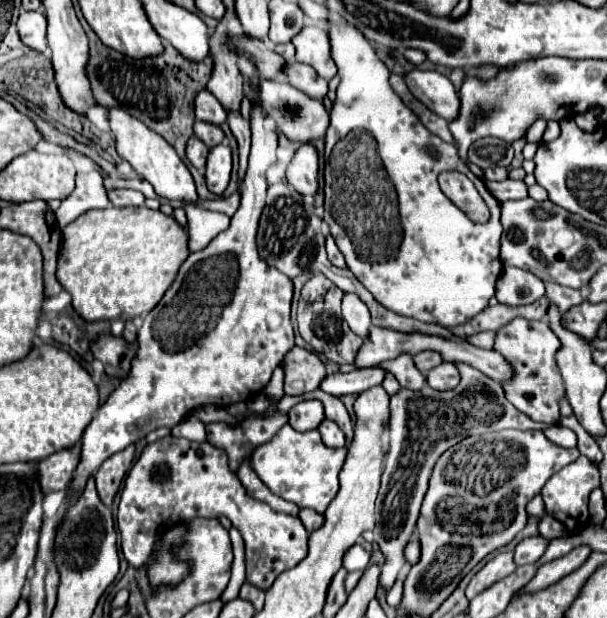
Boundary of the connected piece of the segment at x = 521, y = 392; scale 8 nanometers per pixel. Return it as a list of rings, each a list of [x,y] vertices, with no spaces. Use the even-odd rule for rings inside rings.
[[[515,317],[501,329],[497,329],[495,345],[493,349],[503,355],[503,359],[511,365],[513,375],[505,381],[501,381],[501,387],[507,395],[507,401],[519,407],[521,413],[529,415],[533,421],[559,425],[561,413],[559,413],[559,401],[565,399],[565,387],[563,379],[555,361],[557,351],[561,349],[559,337],[553,333],[547,319],[541,321],[529,321],[525,317]]]

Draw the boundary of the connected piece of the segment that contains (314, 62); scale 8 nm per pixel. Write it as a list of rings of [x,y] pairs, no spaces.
[[[325,25],[303,27],[303,31],[293,39],[293,45],[297,49],[295,59],[299,63],[311,65],[327,81],[335,77],[337,67],[335,67],[333,57],[331,57],[329,31]]]

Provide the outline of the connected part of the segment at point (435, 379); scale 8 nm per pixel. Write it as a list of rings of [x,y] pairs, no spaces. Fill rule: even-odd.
[[[441,363],[439,367],[435,367],[435,371],[429,371],[427,375],[427,385],[435,391],[453,391],[459,381],[461,377],[453,363]]]

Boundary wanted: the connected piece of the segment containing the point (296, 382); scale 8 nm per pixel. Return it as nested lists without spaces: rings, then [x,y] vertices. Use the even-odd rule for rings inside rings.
[[[301,347],[287,351],[283,359],[283,371],[287,395],[303,395],[307,391],[313,391],[325,377],[323,361],[313,351]]]

